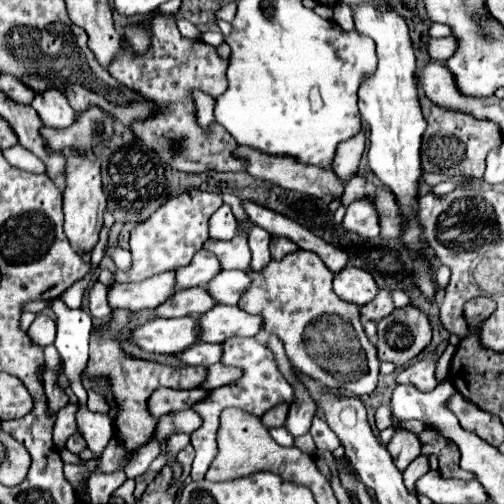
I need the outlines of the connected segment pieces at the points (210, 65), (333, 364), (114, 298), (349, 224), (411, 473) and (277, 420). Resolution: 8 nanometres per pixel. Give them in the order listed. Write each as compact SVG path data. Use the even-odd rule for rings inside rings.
M156 16L150 28L152 48L144 56L122 52L108 66L108 72L122 86L138 92L144 100L156 104L158 108L158 114L130 126L134 138L152 148L164 164L180 172L244 172L248 162L234 156L234 150L238 148L236 140L232 140L220 124L212 124L204 130L196 120L196 106L192 100L194 90L202 90L206 94L222 94L222 90L226 90L228 62L222 60L216 48L204 40L184 38L174 16Z
M242 224L244 232L232 240L206 240L204 248L214 252L216 258L220 260L222 270L242 270L248 274L250 278L250 286L248 290L242 294L238 306L244 308L248 314L256 314L262 318L264 322L264 330L268 334L276 334L286 348L286 356L290 358L292 366L304 374L308 374L310 378L314 378L316 382L332 388L332 390L340 390L342 394L350 394L350 396L364 396L370 394L376 384L378 384L378 366L370 366L372 358L376 356L376 348L368 342L364 328L360 324L360 312L356 304L348 304L344 300L340 300L334 290L332 290L332 280L334 274L328 270L328 266L320 260L318 254L310 252L310 250L296 250L288 256L284 256L282 260L270 260L262 270L252 270L250 260L250 248L246 242L246 232L248 226L252 224Z
M162 272L142 282L114 282L108 286L108 304L112 310L152 310L156 304L162 304L176 290L174 272Z
M368 198L356 200L350 206L346 206L344 228L352 234L358 234L360 238L366 238L366 240L372 240L379 236L380 226L378 226L376 208L372 208Z
M419 455L415 458L403 472L403 482L408 492L416 494L416 480L428 472L428 458L425 455Z
M278 404L276 408L268 410L264 416L262 416L262 424L270 430L270 428L276 428L276 426L282 426L284 420L286 420L286 414L288 414L288 404Z

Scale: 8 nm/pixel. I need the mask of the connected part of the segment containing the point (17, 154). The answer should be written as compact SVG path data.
M20 144L4 150L4 158L12 166L18 166L22 170L28 170L28 172L34 172L34 174L46 174L46 164L42 164L42 160L38 156L32 156L32 152L22 148Z

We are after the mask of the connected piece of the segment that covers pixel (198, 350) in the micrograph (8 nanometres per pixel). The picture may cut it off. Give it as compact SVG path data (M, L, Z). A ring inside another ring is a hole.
M198 342L198 344L188 346L182 352L176 352L174 356L180 360L180 364L186 364L186 366L210 366L210 364L216 364L220 360L222 346Z

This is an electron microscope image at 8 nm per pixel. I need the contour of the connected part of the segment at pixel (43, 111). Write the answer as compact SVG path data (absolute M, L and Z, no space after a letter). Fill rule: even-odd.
M48 88L44 92L38 92L32 100L32 108L36 108L42 122L52 128L66 128L76 118L76 112L68 104L66 94L58 88Z

